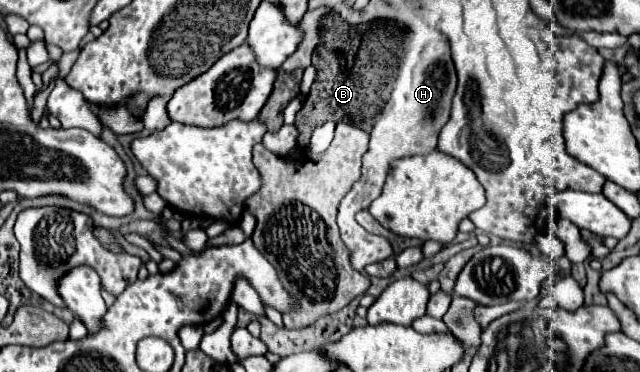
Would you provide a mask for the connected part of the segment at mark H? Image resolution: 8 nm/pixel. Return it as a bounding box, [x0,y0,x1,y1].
[338,41,456,271]

